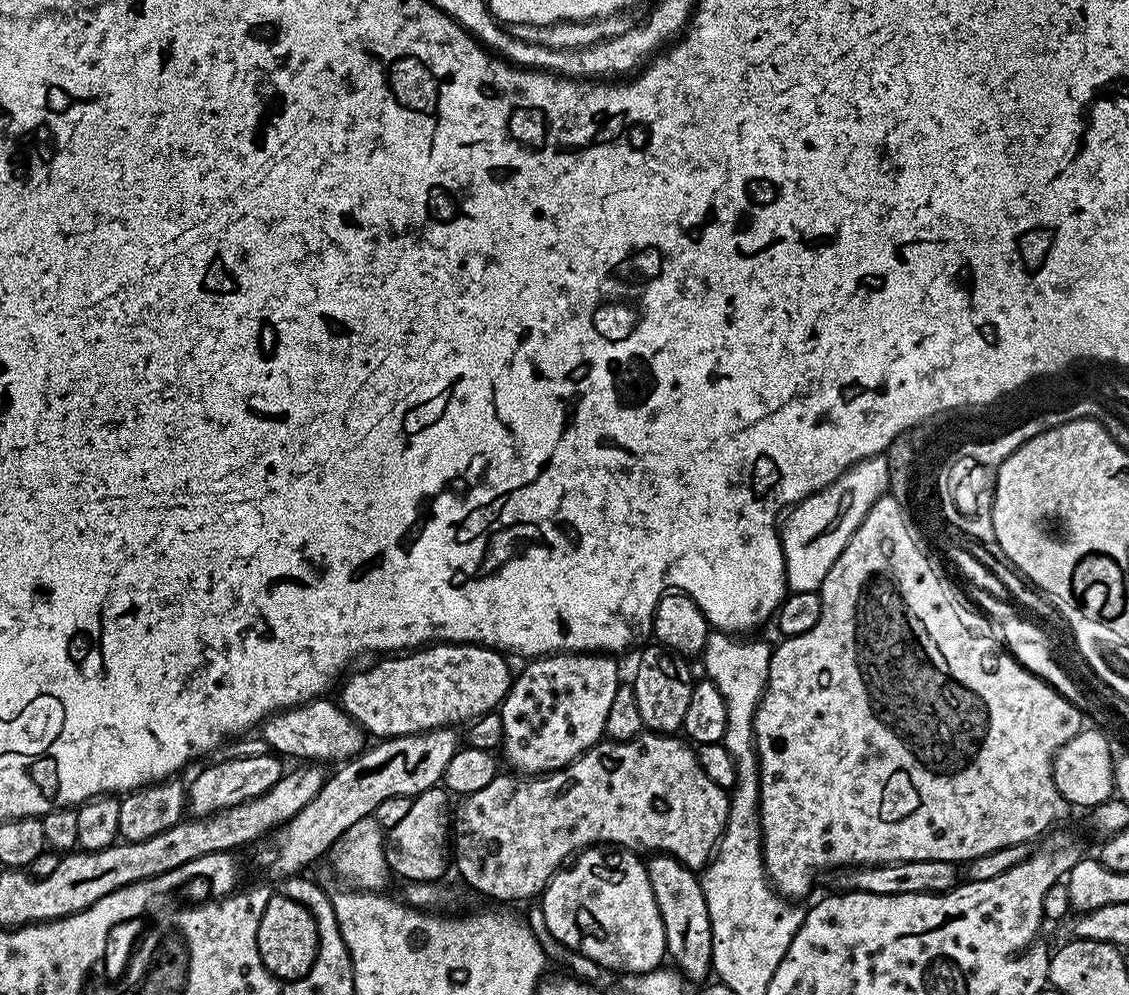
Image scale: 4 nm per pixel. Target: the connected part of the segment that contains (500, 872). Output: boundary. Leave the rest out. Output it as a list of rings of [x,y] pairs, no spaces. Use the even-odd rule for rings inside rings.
[[[645,730],[632,740],[609,740],[604,738],[590,751],[583,752],[568,767],[559,768],[557,772],[549,772],[543,776],[533,776],[531,778],[523,774],[507,775],[497,774],[494,782],[490,782],[490,786],[482,786],[482,790],[463,797],[459,801],[460,809],[457,812],[455,809],[454,819],[450,824],[450,832],[454,837],[454,868],[460,871],[461,878],[474,891],[481,892],[482,895],[489,896],[492,900],[528,900],[531,896],[539,897],[545,886],[550,883],[557,872],[561,871],[562,865],[573,853],[593,846],[615,846],[626,848],[629,852],[637,854],[673,856],[678,862],[682,862],[690,869],[703,870],[707,868],[713,852],[716,851],[716,845],[720,843],[720,835],[724,833],[726,818],[728,817],[729,793],[718,787],[706,774],[706,770],[702,770],[700,759],[696,756],[696,748],[676,734]]]

